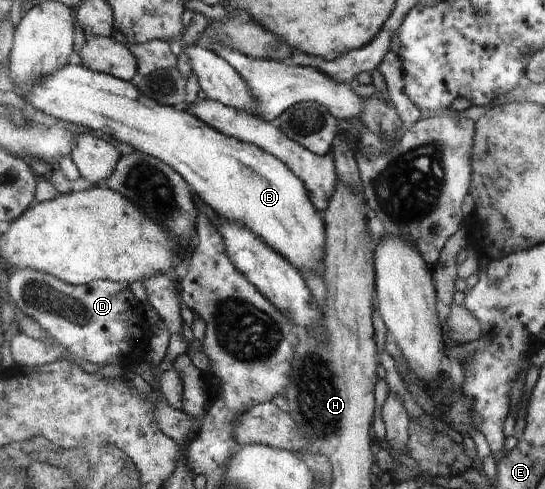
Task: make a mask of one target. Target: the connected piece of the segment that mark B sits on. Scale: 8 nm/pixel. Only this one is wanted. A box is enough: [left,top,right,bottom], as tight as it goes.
[21,64,326,276]

